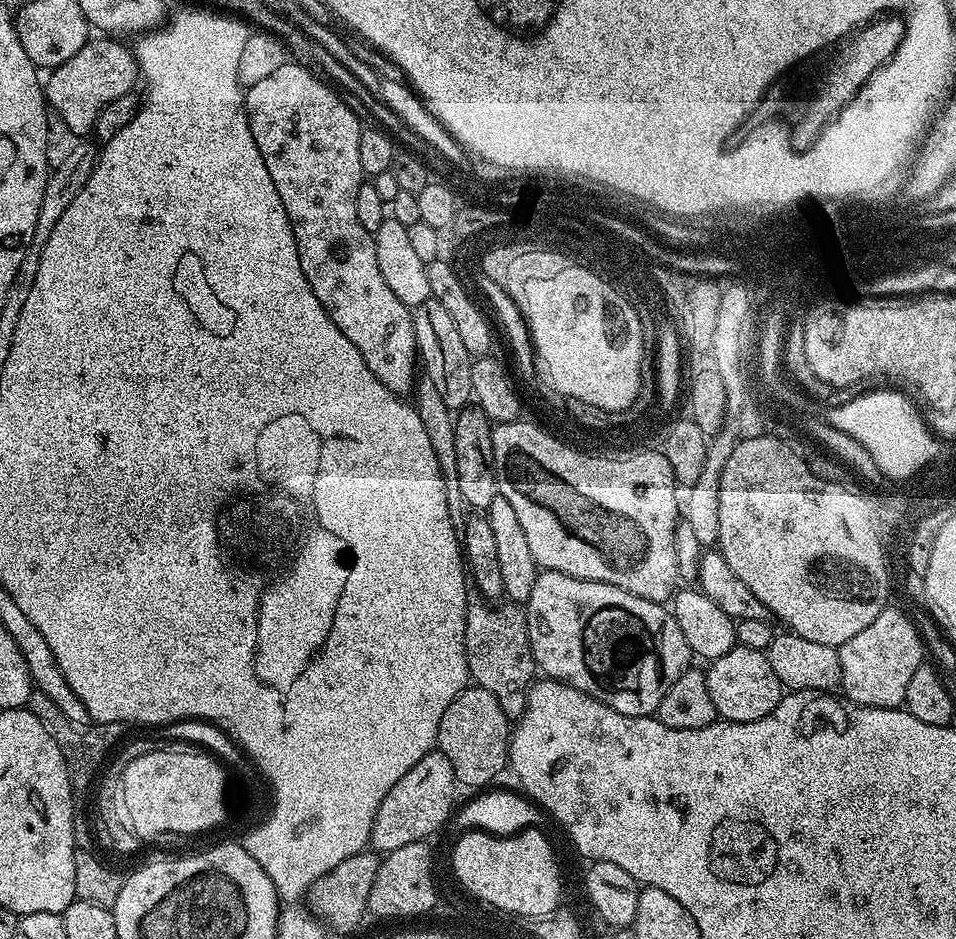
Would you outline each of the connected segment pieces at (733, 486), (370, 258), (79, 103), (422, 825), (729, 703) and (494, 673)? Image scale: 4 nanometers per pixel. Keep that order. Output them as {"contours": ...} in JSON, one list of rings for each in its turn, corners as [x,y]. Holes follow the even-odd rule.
{"contours":[[[[773,434],[772,442],[754,444],[752,450],[734,449],[730,454],[730,462],[726,462],[726,470],[722,470],[722,482],[718,490],[718,538],[716,544],[722,558],[726,558],[726,566],[730,566],[730,570],[734,570],[734,574],[738,574],[738,578],[742,578],[742,582],[746,582],[746,586],[750,586],[750,591],[756,595],[758,602],[762,602],[773,617],[777,616],[788,627],[785,629],[790,630],[791,635],[810,638],[810,642],[822,642],[822,646],[839,649],[840,645],[850,642],[850,638],[854,638],[854,634],[866,630],[866,626],[870,626],[870,622],[874,622],[874,618],[878,618],[881,601],[884,601],[885,584],[872,584],[874,576],[864,576],[864,562],[866,562],[866,568],[870,566],[870,574],[872,574],[872,570],[876,570],[876,566],[880,568],[881,562],[874,562],[874,560],[878,560],[876,535],[872,531],[868,508],[864,507],[863,501],[857,500],[860,492],[843,488],[842,485],[835,484],[832,480],[823,480],[822,477],[815,476],[811,466],[804,464],[803,458],[790,445],[783,444],[783,442],[784,440],[779,435]]],[[[293,62],[279,66],[274,74],[262,78],[262,82],[254,82],[254,86],[247,88],[244,93],[244,109],[250,122],[250,134],[254,134],[254,142],[258,142],[258,154],[262,154],[262,162],[266,162],[266,171],[270,174],[270,182],[274,182],[274,190],[278,190],[278,198],[282,198],[282,206],[286,206],[286,214],[290,218],[290,226],[294,230],[294,238],[298,246],[298,258],[302,262],[302,274],[306,274],[306,282],[310,282],[318,302],[322,302],[326,314],[330,314],[334,326],[338,326],[338,330],[342,330],[342,334],[346,334],[346,338],[350,338],[350,342],[354,342],[354,346],[358,346],[358,352],[362,354],[366,366],[370,366],[372,373],[392,392],[408,394],[413,391],[414,381],[418,376],[418,353],[414,338],[412,309],[407,308],[402,302],[398,302],[398,297],[391,292],[390,286],[386,286],[385,280],[382,279],[382,270],[378,270],[378,254],[374,250],[373,233],[368,232],[366,226],[362,226],[362,222],[358,222],[358,210],[354,206],[360,185],[366,180],[362,170],[362,157],[358,154],[358,138],[362,121],[352,113],[350,105],[340,101],[341,93],[339,91],[331,92],[323,82],[325,83],[315,71]]],[[[90,38],[66,62],[47,73],[43,85],[47,107],[76,135],[84,138],[96,127],[96,119],[102,106],[110,106],[114,98],[122,98],[133,91],[138,84],[136,58],[131,47],[116,38]],[[100,39],[100,40],[96,40]],[[88,132],[88,135],[86,135]]],[[[439,750],[428,752],[418,762],[418,766],[410,766],[394,786],[390,786],[390,794],[382,798],[382,806],[376,815],[372,827],[371,847],[377,853],[387,854],[398,850],[398,846],[410,846],[410,842],[427,840],[453,815],[452,803],[456,800],[458,781],[454,774],[454,766],[450,766],[450,758]]],[[[741,644],[707,665],[706,686],[710,686],[710,698],[716,707],[717,717],[734,722],[754,722],[758,718],[766,718],[766,714],[778,706],[782,695],[778,674],[774,674],[767,655]]],[[[479,594],[469,595],[464,609],[464,662],[471,683],[490,690],[509,721],[519,720],[526,710],[528,691],[538,676],[525,609],[512,602],[495,604]]]]}

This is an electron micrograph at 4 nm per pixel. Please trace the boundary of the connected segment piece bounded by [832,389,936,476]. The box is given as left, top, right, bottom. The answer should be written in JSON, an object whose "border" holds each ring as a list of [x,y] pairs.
{"border":[[[875,389],[868,392],[865,399],[853,402],[852,406],[834,410],[832,425],[868,444],[871,459],[875,459],[886,472],[902,476],[936,454],[934,437],[928,437],[924,432],[920,424],[924,416],[911,400],[911,397],[897,389]]]}

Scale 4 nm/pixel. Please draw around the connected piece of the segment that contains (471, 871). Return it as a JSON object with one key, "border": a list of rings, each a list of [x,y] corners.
{"border":[[[468,830],[468,840],[465,844],[460,844],[460,849],[458,850],[458,866],[460,866],[460,876],[463,884],[468,884],[469,890],[480,892],[486,899],[493,900],[494,906],[516,908],[520,911],[521,917],[535,918],[550,915],[556,908],[561,907],[562,904],[562,900],[560,900],[560,864],[556,861],[556,852],[552,849],[551,842],[538,831],[539,830],[525,830],[517,832],[515,835],[490,838],[489,834],[485,831]]]}

